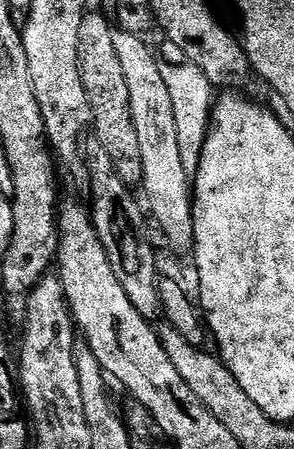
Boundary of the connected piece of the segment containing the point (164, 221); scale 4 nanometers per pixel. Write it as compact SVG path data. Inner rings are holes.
M116 31L113 35L113 48L117 51L117 60L121 63L121 71L125 71L125 83L129 83L129 103L133 111L133 127L137 127L137 140L141 143L141 163L143 179L141 189L147 192L151 200L149 213L159 224L163 237L179 253L190 254L195 248L195 224L193 223L193 181L181 161L180 144L177 143L176 120L173 115L173 104L169 90L161 77L160 58L146 45L144 38L138 33Z

